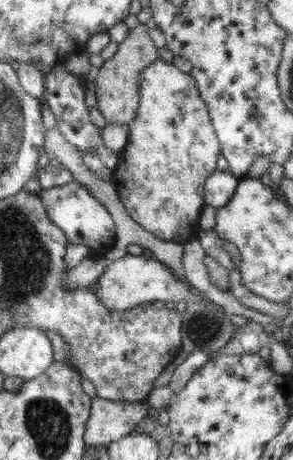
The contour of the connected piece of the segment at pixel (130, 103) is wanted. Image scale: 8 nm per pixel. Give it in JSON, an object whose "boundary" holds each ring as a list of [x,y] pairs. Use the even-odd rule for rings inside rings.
{"boundary":[[[139,23],[130,30],[128,37],[119,44],[113,57],[104,61],[103,65],[92,75],[96,85],[97,109],[103,114],[107,124],[129,124],[135,119],[139,109],[140,73],[151,63],[155,63],[160,55],[157,47],[149,38],[147,25]]]}

